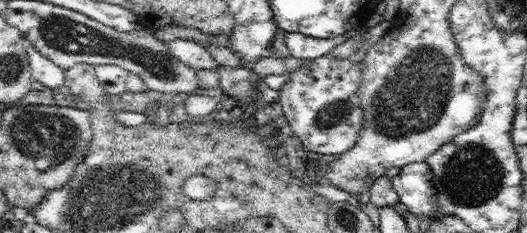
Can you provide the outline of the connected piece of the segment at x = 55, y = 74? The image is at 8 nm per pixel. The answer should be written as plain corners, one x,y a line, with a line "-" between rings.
25,41
24,44
33,80
40,82
49,89
58,89
64,86
66,81
65,70
40,54
30,42

